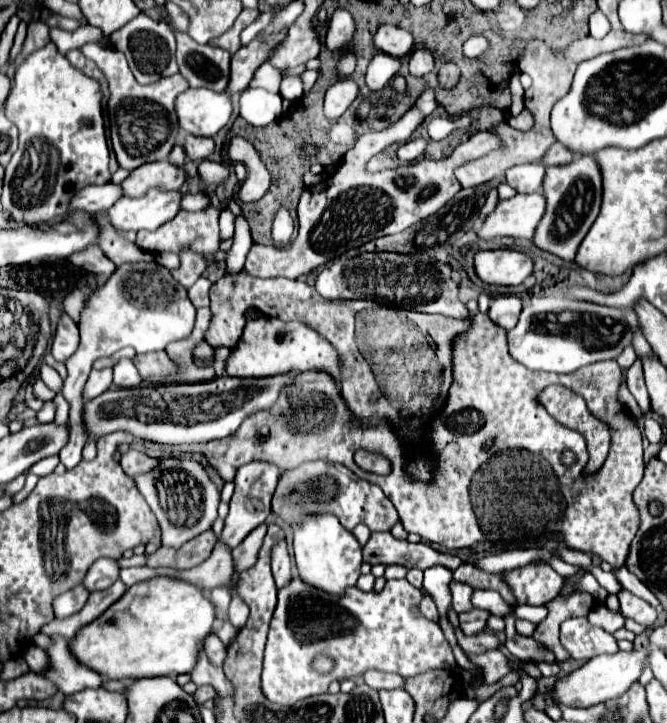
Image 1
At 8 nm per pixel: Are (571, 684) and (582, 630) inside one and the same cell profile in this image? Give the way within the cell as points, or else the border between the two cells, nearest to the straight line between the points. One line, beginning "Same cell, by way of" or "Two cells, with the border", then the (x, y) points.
Two cells, with the border (587, 662), (590, 659), (592, 659), (592, 657), (597, 657), (599, 654), (614, 654), (617, 653), (619, 650)

